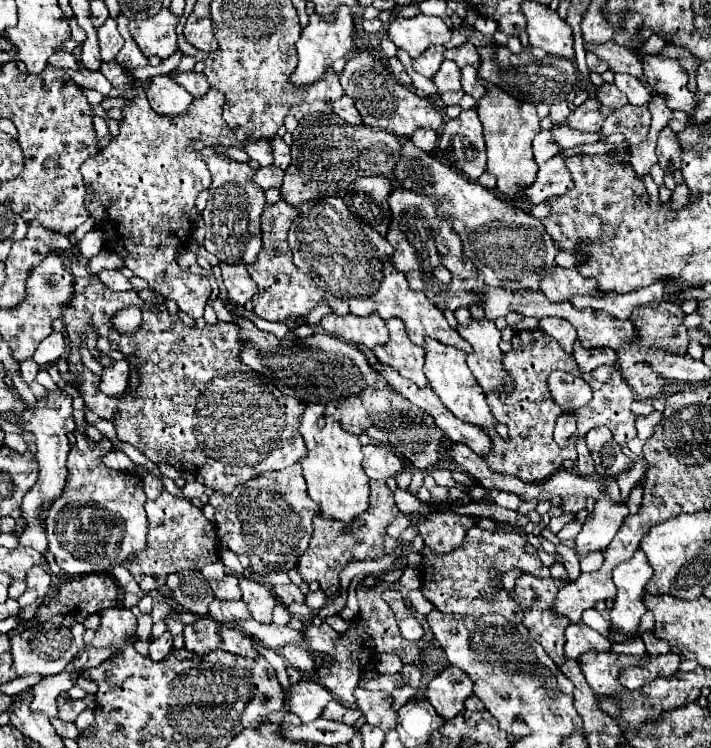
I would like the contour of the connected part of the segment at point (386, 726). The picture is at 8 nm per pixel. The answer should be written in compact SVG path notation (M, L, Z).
M356 688L356 698L358 698L358 706L360 706L362 714L366 716L368 724L378 726L384 732L388 732L390 728L396 728L398 714L392 708L392 694L390 692Z

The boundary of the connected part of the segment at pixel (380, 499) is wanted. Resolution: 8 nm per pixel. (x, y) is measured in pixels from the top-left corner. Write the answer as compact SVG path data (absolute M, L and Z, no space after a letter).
M372 480L370 482L370 500L368 500L368 510L352 522L354 526L344 526L344 522L332 522L332 518L314 518L314 534L310 540L308 550L298 558L298 572L306 584L310 582L320 582L322 592L326 596L334 596L338 590L338 574L340 570L352 562L352 560L376 560L384 554L384 534L386 526L398 516L398 508L394 504L394 494L386 486L384 480Z

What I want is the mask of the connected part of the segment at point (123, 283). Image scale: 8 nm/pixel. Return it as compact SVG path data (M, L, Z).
M102 270L102 272L98 272L98 278L112 290L132 290L130 280L118 270Z

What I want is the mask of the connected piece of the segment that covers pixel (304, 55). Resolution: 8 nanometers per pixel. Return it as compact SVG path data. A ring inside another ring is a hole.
M340 6L340 10L336 10L336 14L332 18L320 18L320 14L310 14L310 22L308 26L302 30L302 36L296 42L296 52L298 52L298 66L294 70L294 74L290 76L290 82L296 86L302 84L312 84L316 80L320 80L320 76L324 74L326 68L330 68L334 64L334 60L346 56L354 44L354 18L352 18L352 10L348 10L348 6Z

